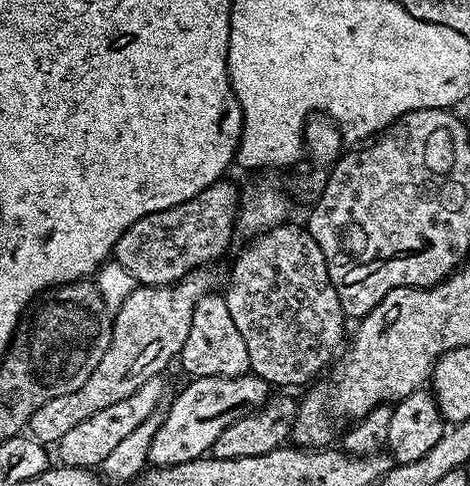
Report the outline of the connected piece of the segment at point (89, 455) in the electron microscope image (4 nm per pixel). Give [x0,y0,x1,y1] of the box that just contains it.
[58,376,164,469]

